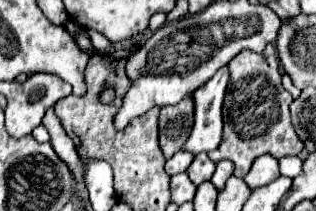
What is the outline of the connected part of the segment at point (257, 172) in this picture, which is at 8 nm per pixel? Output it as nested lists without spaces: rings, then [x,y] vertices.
[[[262,155],[254,161],[252,169],[246,173],[244,177],[244,183],[250,187],[250,189],[256,189],[256,187],[262,187],[262,185],[268,185],[270,181],[274,181],[276,177],[280,177],[278,173],[278,161],[270,155]]]

